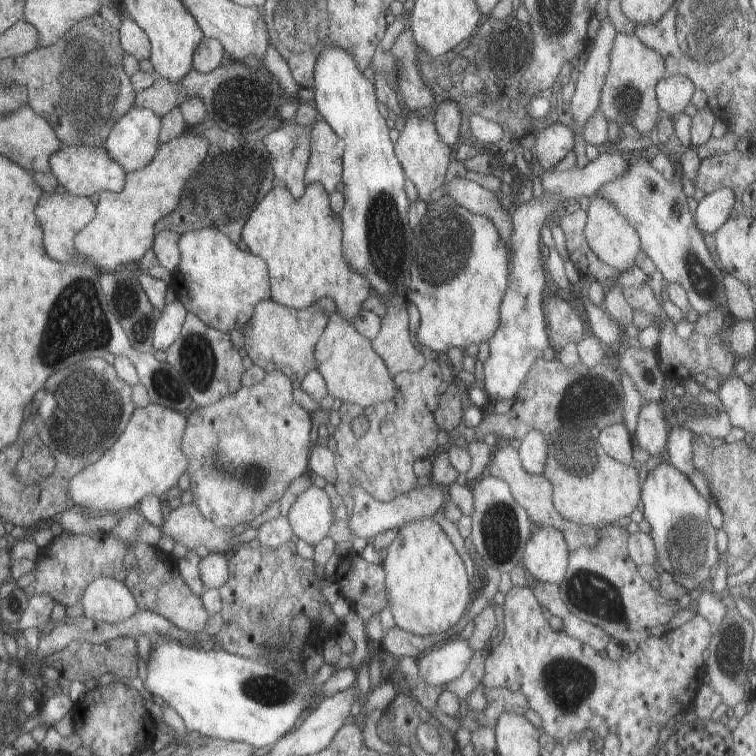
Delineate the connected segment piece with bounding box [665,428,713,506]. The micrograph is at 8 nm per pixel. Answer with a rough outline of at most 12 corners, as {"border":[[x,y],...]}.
{"border":[[671,428],[665,460],[713,504],[705,478],[693,468],[695,434]]}

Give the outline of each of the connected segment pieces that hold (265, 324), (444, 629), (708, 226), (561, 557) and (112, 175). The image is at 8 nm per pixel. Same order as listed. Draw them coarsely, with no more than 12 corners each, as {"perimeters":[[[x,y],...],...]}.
{"perimeters":[[[261,302],[243,330],[255,366],[301,384],[337,302]],[[433,518],[383,560],[395,626],[451,634],[473,584]],[[729,188],[707,194],[695,210],[697,230],[715,234],[731,218]],[[537,526],[525,544],[527,576],[559,586],[569,566],[563,534]],[[65,146],[51,158],[75,196],[121,194],[129,170],[107,146]]]}

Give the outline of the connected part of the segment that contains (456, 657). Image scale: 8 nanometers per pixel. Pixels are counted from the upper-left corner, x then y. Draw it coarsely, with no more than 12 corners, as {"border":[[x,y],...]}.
{"border":[[463,638],[425,652],[419,680],[447,686],[463,676],[475,650]]}

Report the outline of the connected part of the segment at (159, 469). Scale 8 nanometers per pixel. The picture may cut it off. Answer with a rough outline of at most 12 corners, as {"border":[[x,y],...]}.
{"border":[[139,408],[69,482],[83,512],[135,510],[189,474],[189,416]]}

